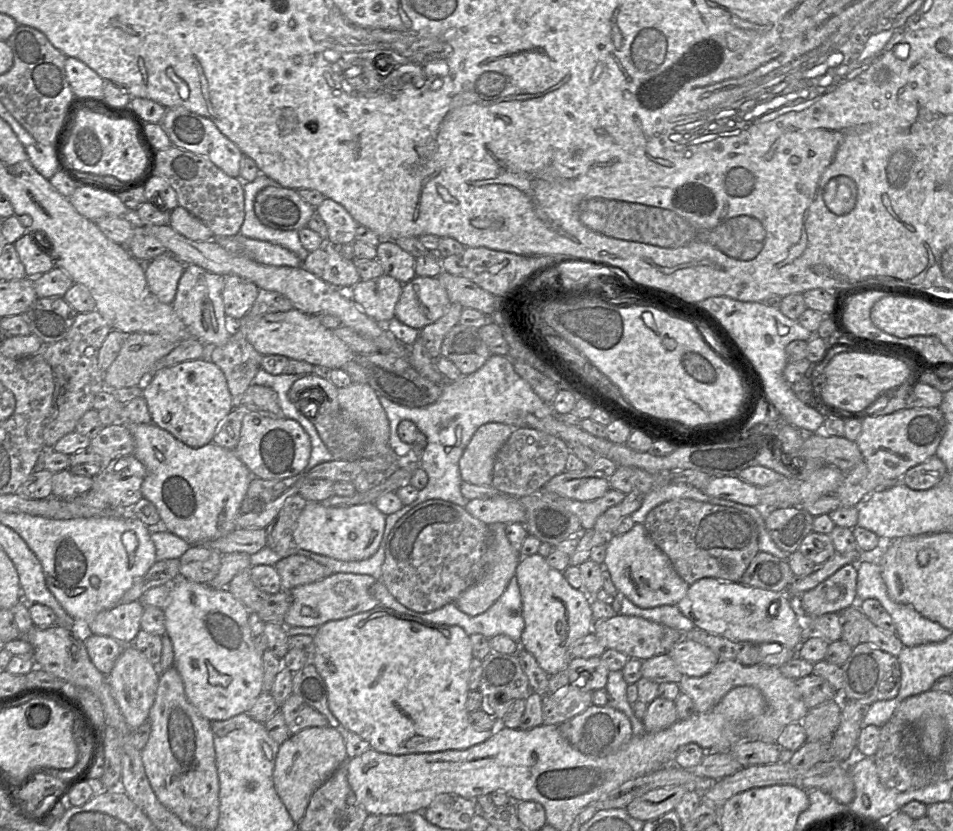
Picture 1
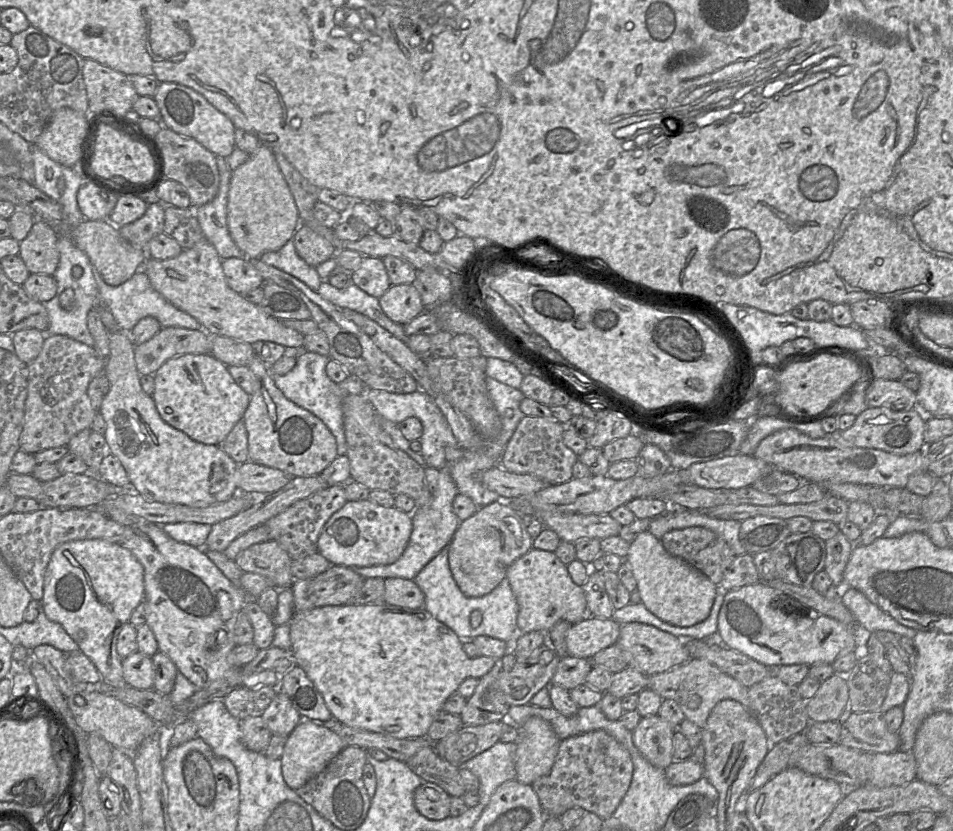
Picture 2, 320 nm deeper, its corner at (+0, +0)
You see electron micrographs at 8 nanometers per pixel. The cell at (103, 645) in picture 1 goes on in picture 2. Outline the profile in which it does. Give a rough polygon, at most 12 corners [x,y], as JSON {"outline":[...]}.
{"outline":[[137,650],[122,659],[127,685],[153,689],[151,657]]}

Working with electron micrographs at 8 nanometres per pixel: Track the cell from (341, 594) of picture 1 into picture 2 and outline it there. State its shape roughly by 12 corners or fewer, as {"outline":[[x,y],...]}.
{"outline":[[386,578],[384,603],[424,608],[414,580]]}

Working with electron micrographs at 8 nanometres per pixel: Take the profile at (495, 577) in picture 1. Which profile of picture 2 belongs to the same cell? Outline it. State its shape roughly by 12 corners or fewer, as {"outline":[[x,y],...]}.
{"outline":[[495,501],[448,545],[461,592],[481,597],[533,548],[523,515]]}

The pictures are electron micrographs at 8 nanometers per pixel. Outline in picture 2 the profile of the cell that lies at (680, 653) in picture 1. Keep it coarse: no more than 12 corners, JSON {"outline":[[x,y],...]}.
{"outline":[[622,624],[616,644],[646,676],[691,658],[684,640],[652,625]]}

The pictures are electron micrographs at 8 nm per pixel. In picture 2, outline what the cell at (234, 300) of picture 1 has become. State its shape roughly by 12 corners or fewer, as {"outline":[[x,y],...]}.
{"outline":[[247,257],[222,260],[228,286],[238,294],[264,279]]}

